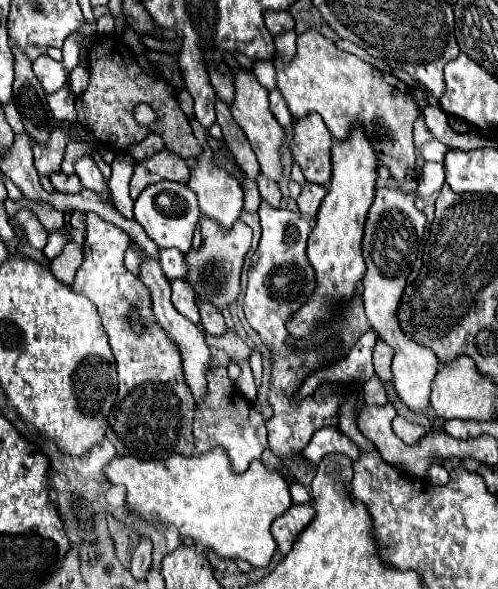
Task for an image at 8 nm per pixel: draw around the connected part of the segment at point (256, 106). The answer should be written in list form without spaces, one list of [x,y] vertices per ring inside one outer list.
[[[244,69],[234,71],[234,75],[236,75],[236,99],[230,105],[234,121],[246,133],[246,137],[248,137],[248,141],[250,141],[250,145],[252,145],[256,157],[258,157],[262,175],[268,177],[274,183],[280,183],[282,177],[284,177],[284,167],[282,167],[282,161],[280,161],[280,147],[286,139],[286,133],[284,133],[282,125],[276,121],[276,117],[270,111],[268,91],[256,81],[256,77],[250,71],[244,71]]]

